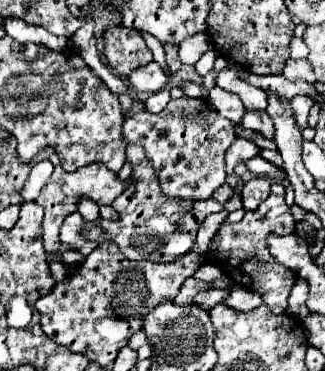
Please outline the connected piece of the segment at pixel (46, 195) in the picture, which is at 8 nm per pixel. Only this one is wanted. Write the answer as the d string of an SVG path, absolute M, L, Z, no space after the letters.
M93 163L93 165L85 165L73 173L67 173L61 165L55 167L53 175L47 179L47 183L43 185L39 197L35 203L39 203L41 207L45 207L45 219L43 219L43 241L45 241L45 251L49 255L59 255L61 253L61 239L59 239L59 227L61 223L77 211L77 203L79 199L87 197L91 201L95 201L97 205L111 205L115 201L115 197L119 197L119 193L123 193L129 185L131 185L131 177L121 181L117 173L109 171L105 165L101 163Z

